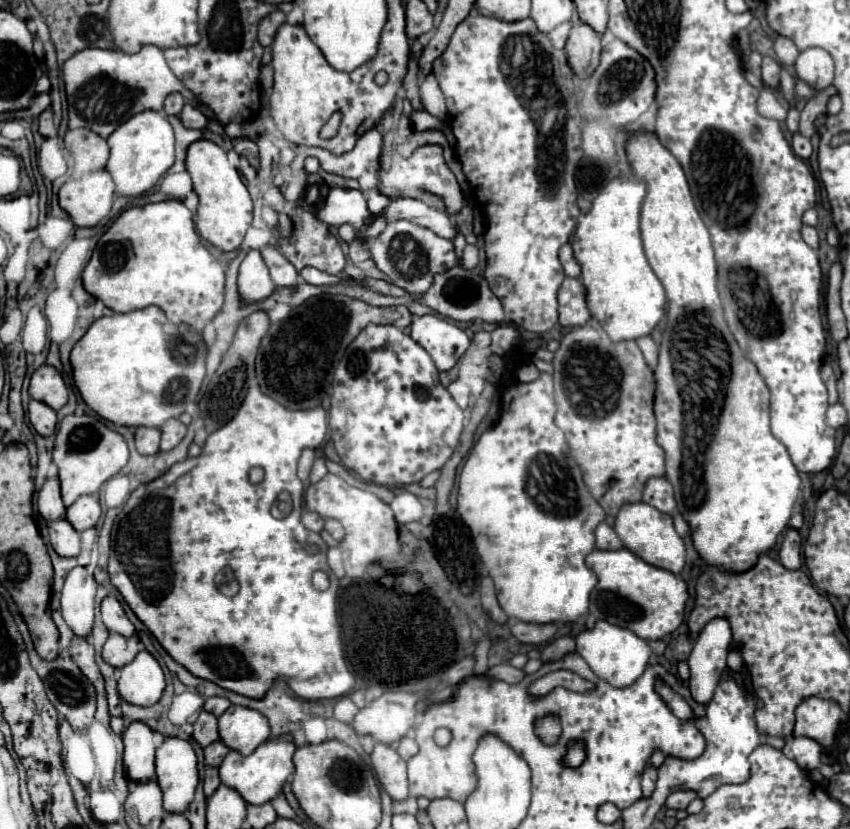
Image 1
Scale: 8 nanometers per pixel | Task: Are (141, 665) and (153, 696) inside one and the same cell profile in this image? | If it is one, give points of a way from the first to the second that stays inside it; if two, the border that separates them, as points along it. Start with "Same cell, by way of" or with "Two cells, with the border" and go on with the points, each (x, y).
Same cell, by way of (145, 681)

